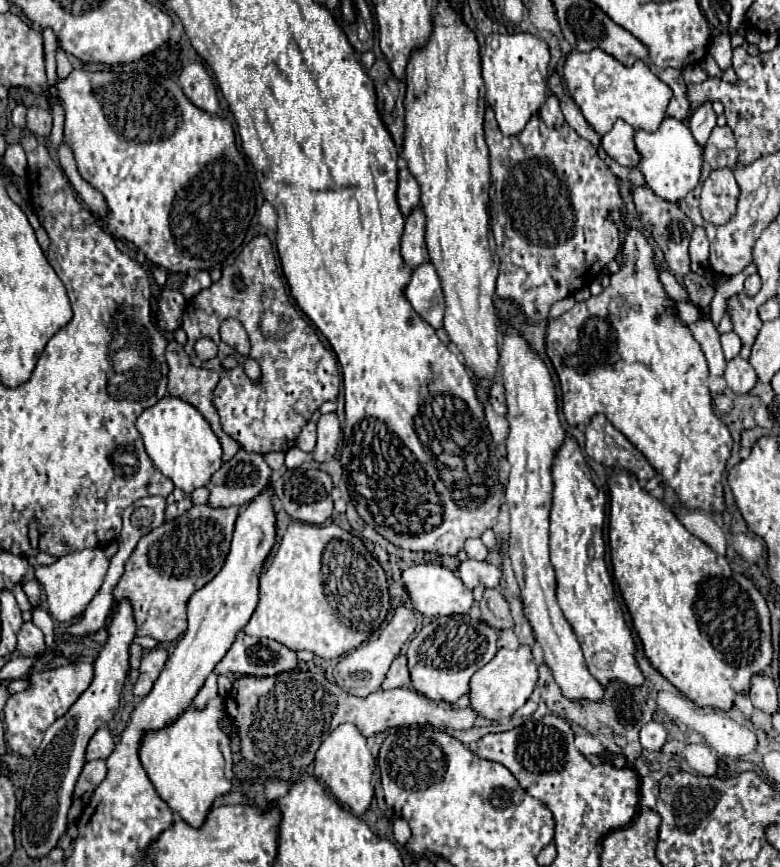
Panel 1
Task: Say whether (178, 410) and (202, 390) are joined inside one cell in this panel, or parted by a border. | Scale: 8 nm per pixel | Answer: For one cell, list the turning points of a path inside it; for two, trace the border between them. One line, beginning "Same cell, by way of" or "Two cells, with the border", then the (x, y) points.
Two cells, with the border (168, 394), (190, 403), (205, 417), (209, 425), (211, 425), (213, 433), (221, 442), (224, 462)

